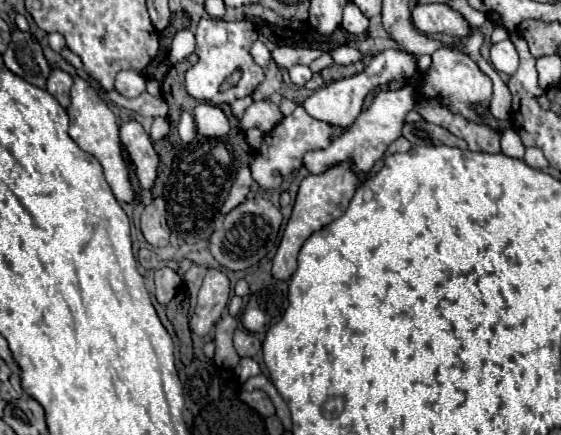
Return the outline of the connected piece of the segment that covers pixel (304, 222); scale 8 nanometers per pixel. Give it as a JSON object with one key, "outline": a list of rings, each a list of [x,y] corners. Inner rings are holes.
{"outline":[[[348,164],[334,166],[320,176],[310,174],[302,180],[296,202],[294,202],[292,216],[286,224],[282,242],[280,242],[278,252],[272,260],[272,276],[276,280],[288,280],[296,272],[296,258],[298,258],[298,252],[300,252],[302,244],[310,238],[310,234],[314,234],[316,230],[324,228],[328,222],[334,222],[336,218],[340,218],[344,214],[344,210],[348,208],[348,204],[350,204],[350,200],[356,192],[356,184],[358,184],[358,176],[350,170]]]}

